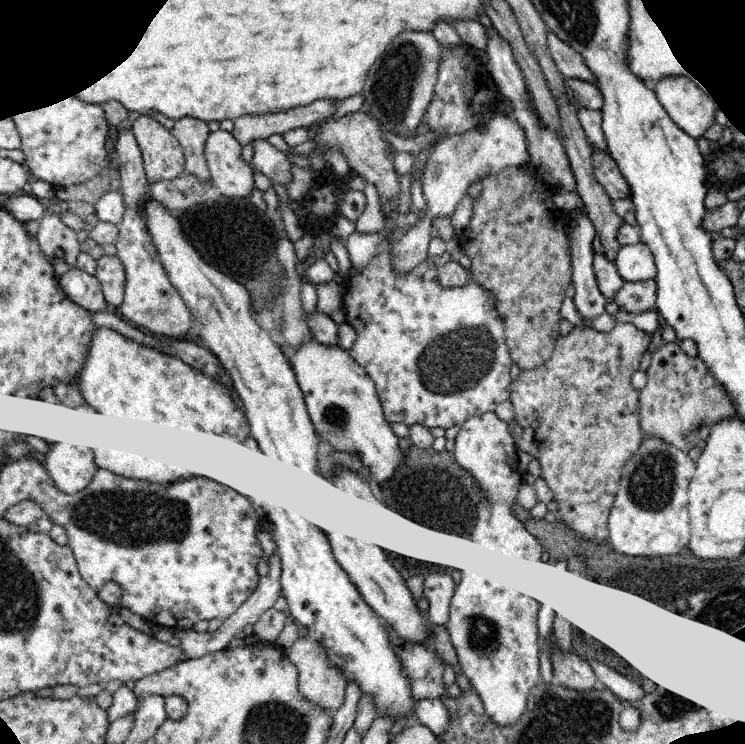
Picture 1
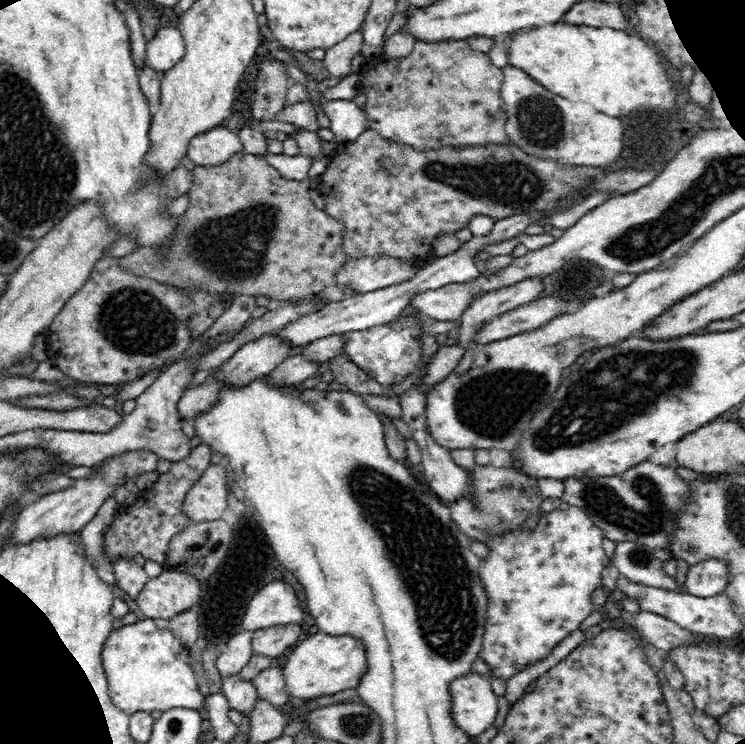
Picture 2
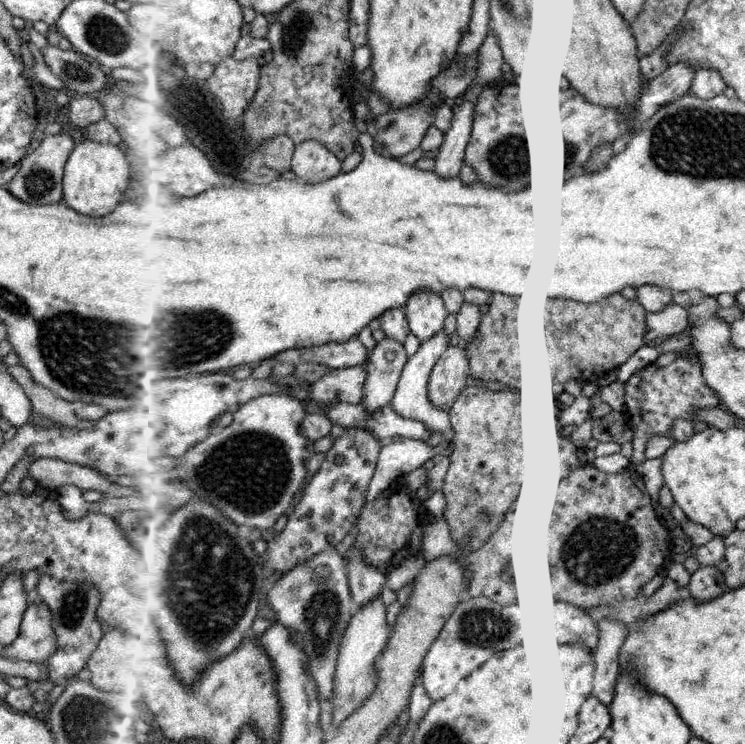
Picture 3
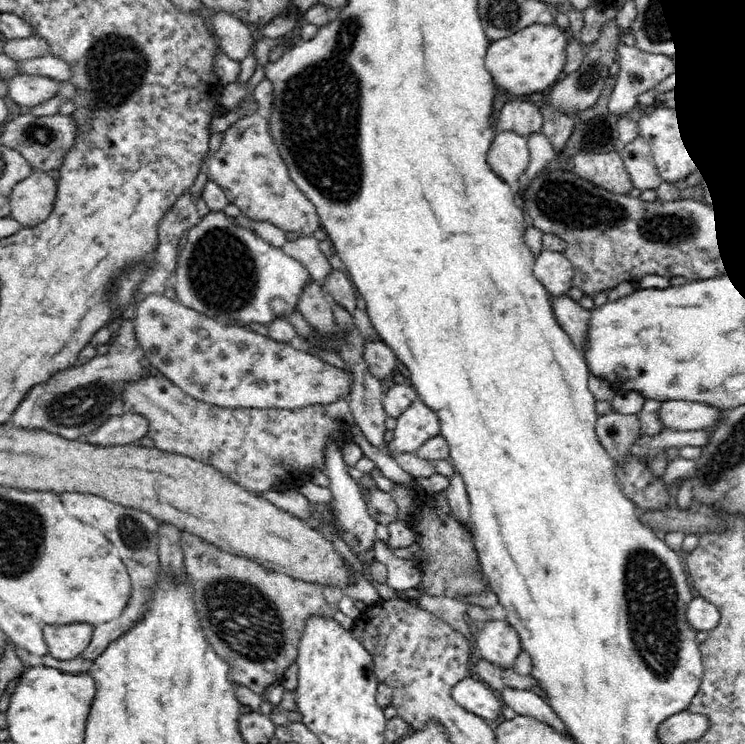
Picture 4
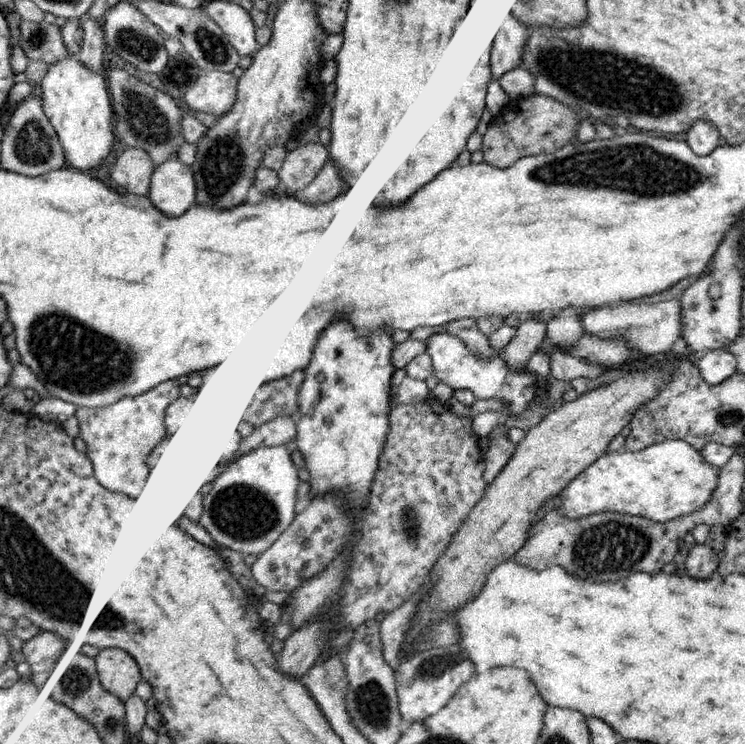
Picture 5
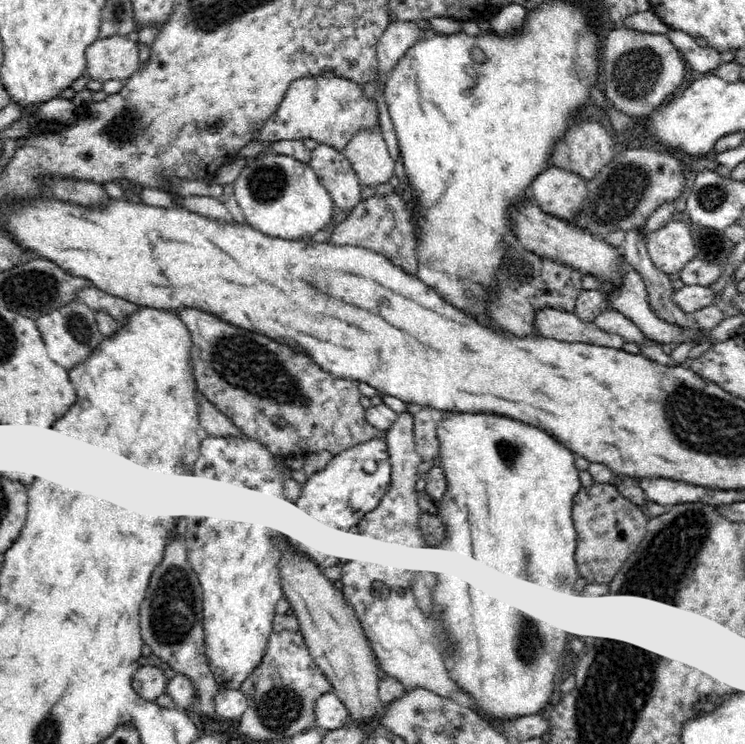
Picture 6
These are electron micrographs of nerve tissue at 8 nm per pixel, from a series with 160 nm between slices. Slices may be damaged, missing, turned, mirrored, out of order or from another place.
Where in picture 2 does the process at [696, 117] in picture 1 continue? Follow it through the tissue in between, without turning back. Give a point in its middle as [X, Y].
[166, 47]

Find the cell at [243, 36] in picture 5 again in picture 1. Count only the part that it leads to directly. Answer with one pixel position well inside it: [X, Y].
[63, 136]

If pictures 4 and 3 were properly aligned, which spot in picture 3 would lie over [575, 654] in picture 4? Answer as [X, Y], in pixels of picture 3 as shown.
[709, 233]

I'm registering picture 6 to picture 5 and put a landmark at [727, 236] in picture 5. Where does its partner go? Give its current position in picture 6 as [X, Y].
[466, 734]

